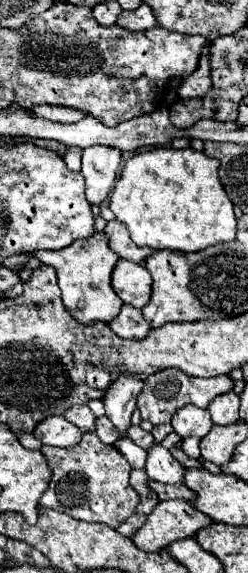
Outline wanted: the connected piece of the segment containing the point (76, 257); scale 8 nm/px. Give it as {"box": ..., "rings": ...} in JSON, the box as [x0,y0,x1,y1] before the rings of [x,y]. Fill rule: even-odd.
{"box":[36,232,122,324],"rings":[[[96,232],[86,240],[74,240],[74,244],[60,250],[42,250],[36,252],[36,258],[42,264],[48,264],[56,270],[58,284],[62,290],[62,300],[70,314],[82,324],[96,324],[114,320],[122,308],[122,300],[116,296],[112,288],[112,270],[118,262],[118,254],[108,248],[108,236],[104,232]]]}

